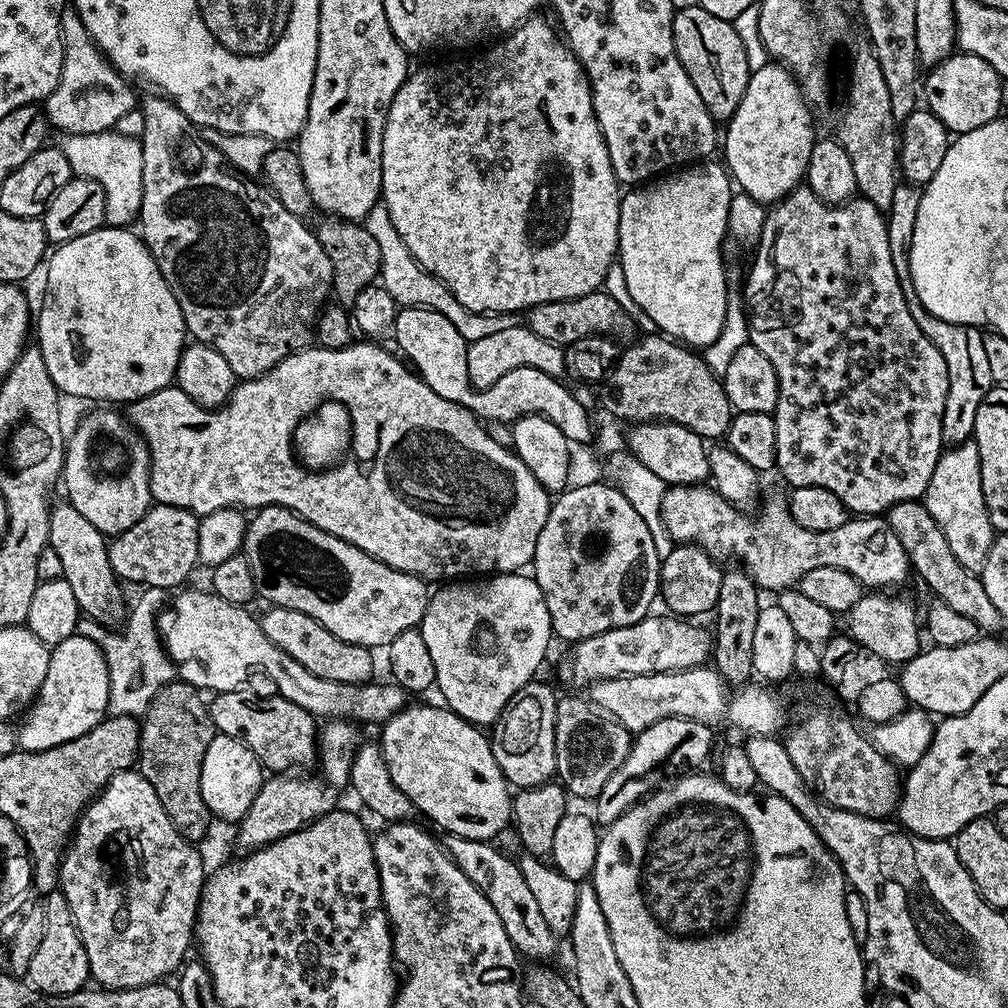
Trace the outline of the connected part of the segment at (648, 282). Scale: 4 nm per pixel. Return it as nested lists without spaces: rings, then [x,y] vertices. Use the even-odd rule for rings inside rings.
[[[693,162],[679,170],[669,171],[643,186],[633,187],[625,191],[620,198],[620,246],[618,259],[625,271],[626,290],[633,305],[640,307],[654,323],[663,335],[693,349],[705,350],[722,334],[723,322],[726,321],[726,312],[730,290],[728,290],[728,276],[724,273],[724,256],[720,251],[726,248],[726,237],[728,235],[728,215],[730,214],[731,198],[734,193],[734,181],[725,165],[708,164],[712,162]]]

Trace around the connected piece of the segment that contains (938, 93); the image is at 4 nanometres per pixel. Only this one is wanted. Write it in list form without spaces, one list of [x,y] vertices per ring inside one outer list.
[[[960,52],[947,56],[929,72],[932,73],[928,81],[922,84],[922,96],[928,99],[927,111],[933,112],[948,127],[949,133],[978,130],[978,126],[986,126],[986,122],[1001,115],[1000,103],[1004,100],[1005,85],[990,62]]]

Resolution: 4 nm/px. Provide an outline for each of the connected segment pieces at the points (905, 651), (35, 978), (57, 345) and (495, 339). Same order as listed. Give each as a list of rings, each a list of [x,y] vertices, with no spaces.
[[[866,592],[861,595],[861,598],[854,604],[854,606],[845,613],[844,620],[846,620],[847,635],[859,645],[859,647],[870,650],[880,656],[887,664],[894,666],[902,666],[910,658],[917,655],[921,651],[922,643],[920,644],[920,636],[922,640],[922,630],[920,627],[920,620],[918,612],[913,606],[904,598],[892,596],[896,594],[887,594],[884,592]]]
[[[59,890],[47,893],[42,903],[46,914],[46,934],[42,934],[42,943],[38,946],[34,958],[30,958],[26,979],[44,998],[74,994],[90,980],[90,962],[86,958],[86,946],[82,946],[74,914],[70,914],[70,902],[66,902]]]
[[[105,226],[90,234],[82,234],[82,238],[74,238],[70,242],[59,245],[47,257],[48,285],[44,288],[44,305],[41,306],[40,312],[38,308],[38,315],[34,320],[34,340],[46,362],[46,370],[50,374],[57,392],[65,397],[81,396],[84,400],[100,400],[96,402],[107,402],[112,406],[120,406],[116,404],[127,406],[134,400],[141,400],[158,390],[169,387],[176,379],[176,367],[180,361],[180,355],[184,353],[186,347],[184,315],[166,282],[166,278],[162,278],[160,268],[154,262],[150,250],[144,245],[143,239],[135,231],[132,231],[133,233],[128,231],[132,230],[124,226]]]
[[[510,326],[510,330],[497,330],[486,338],[478,338],[467,345],[468,373],[472,387],[479,390],[499,384],[502,374],[510,370],[518,370],[518,366],[534,366],[534,370],[542,370],[542,374],[563,377],[566,352],[554,342],[546,342],[546,338],[538,338],[527,326]]]

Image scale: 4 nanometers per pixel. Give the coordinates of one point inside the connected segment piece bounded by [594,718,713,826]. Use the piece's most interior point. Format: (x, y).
(673, 743)

